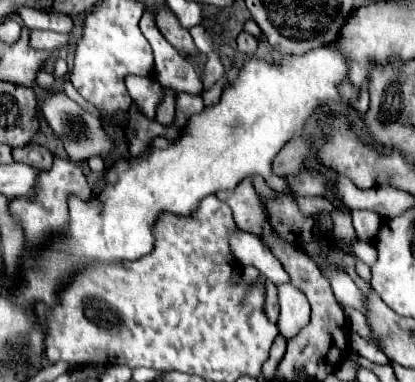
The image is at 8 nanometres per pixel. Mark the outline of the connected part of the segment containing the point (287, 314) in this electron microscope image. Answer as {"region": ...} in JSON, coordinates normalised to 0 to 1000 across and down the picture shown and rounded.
{"region":[[[672,743],[667,749],[677,827],[667,838],[672,880],[692,895],[745,843],[745,791],[730,764],[706,754],[701,743]]]}

